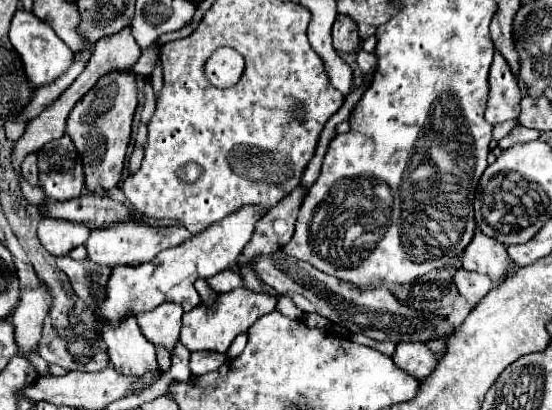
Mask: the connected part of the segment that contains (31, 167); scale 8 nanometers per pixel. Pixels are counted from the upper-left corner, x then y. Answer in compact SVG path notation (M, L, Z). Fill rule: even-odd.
M29 154L29 156L23 160L23 164L21 164L21 176L23 176L29 184L33 184L33 186L39 184L39 182L37 182L37 154Z

